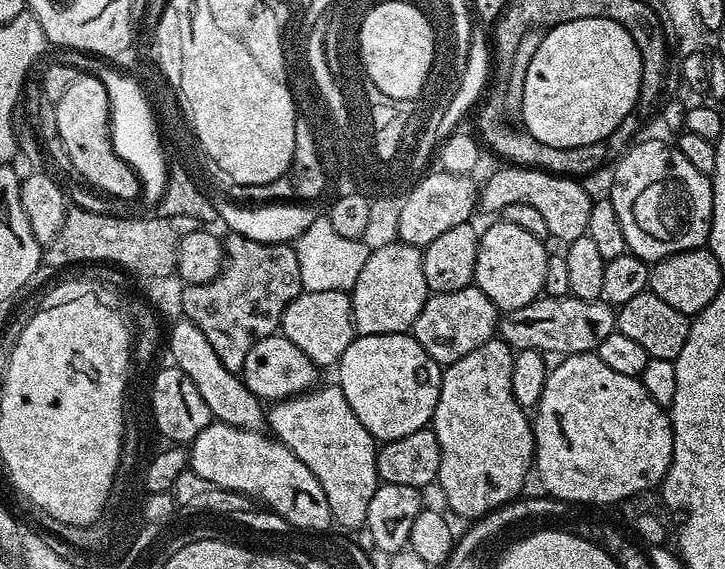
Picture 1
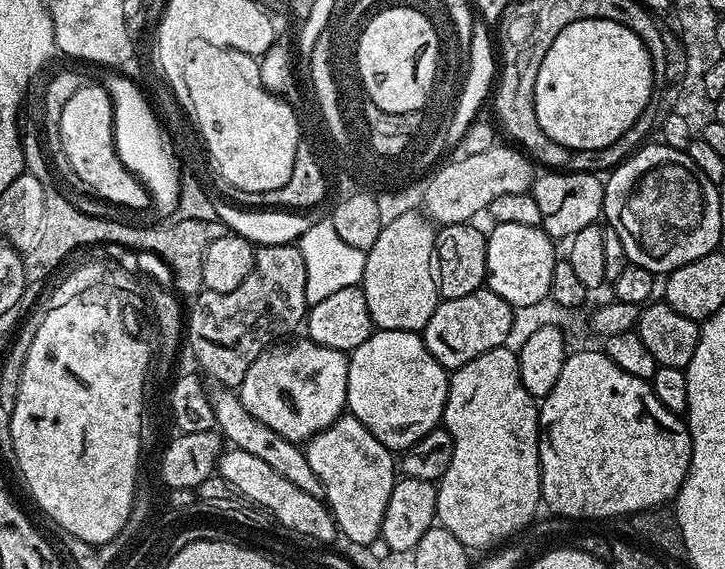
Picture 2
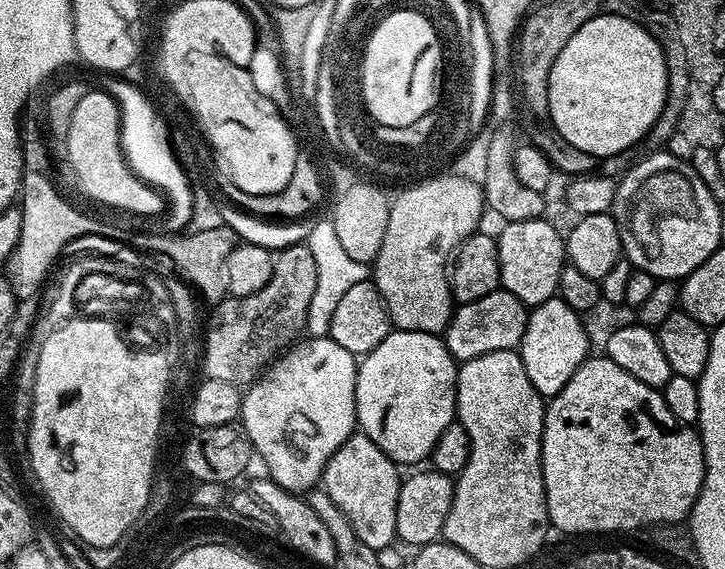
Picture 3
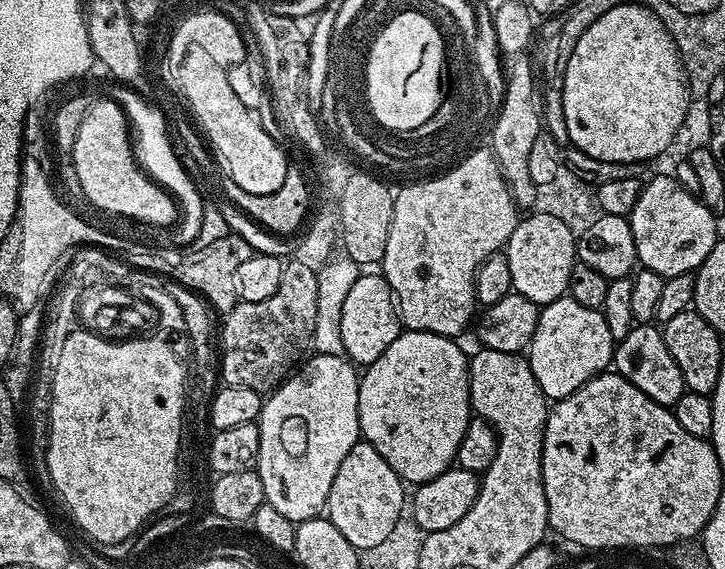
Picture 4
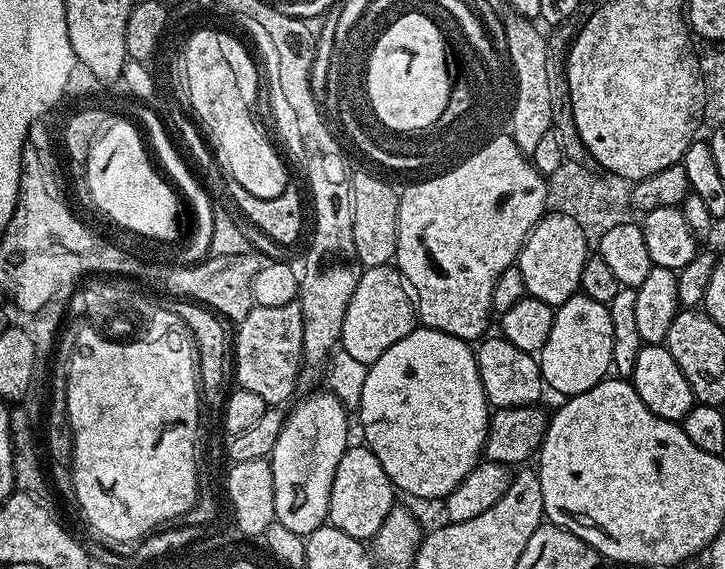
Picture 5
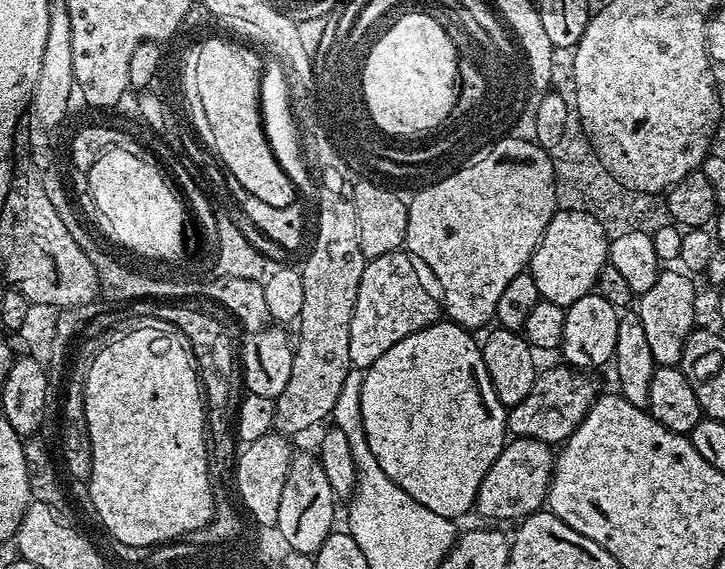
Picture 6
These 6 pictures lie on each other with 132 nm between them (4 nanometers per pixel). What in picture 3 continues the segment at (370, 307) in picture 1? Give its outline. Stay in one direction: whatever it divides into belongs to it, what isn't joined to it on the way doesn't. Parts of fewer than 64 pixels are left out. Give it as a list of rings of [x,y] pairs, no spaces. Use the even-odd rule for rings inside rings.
[[[438,180],[393,199],[391,205],[386,238],[382,238],[382,250],[378,250],[378,258],[374,262],[374,283],[388,307],[388,319],[397,329],[406,332],[443,333],[452,321],[454,311],[446,269],[460,243],[481,227],[480,215],[486,212],[484,189],[479,183],[468,184],[466,180]]]

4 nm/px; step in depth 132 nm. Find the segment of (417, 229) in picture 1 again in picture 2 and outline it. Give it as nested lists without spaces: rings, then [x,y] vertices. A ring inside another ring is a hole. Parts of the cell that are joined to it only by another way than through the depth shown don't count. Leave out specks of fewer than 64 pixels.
[[[503,143],[493,144],[490,150],[482,150],[482,154],[460,156],[431,175],[432,181],[424,192],[423,211],[437,225],[469,223],[473,219],[472,200],[488,206],[494,198],[502,198],[502,194],[522,194],[531,189],[538,175],[533,161],[521,149]]]

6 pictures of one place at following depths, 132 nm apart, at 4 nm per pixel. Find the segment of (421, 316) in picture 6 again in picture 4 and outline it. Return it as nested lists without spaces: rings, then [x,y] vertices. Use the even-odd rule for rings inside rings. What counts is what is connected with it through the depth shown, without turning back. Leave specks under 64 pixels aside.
[[[362,274],[354,282],[354,286],[350,286],[346,302],[342,302],[342,342],[347,359],[356,366],[374,363],[384,353],[386,346],[400,337],[401,331],[400,310],[396,307],[392,287],[383,275]]]

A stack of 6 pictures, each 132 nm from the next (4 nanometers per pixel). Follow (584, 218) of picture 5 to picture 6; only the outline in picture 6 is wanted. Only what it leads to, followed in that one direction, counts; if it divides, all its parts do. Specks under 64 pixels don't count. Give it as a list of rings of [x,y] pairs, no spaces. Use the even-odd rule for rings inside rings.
[[[569,123],[562,138],[554,142],[550,155],[556,179],[557,205],[566,210],[582,210],[598,218],[609,237],[635,232],[651,234],[657,232],[666,222],[663,199],[646,192],[635,192],[619,184],[610,174],[610,170],[606,170],[606,166],[602,166],[602,162],[596,157],[596,150],[579,123]]]

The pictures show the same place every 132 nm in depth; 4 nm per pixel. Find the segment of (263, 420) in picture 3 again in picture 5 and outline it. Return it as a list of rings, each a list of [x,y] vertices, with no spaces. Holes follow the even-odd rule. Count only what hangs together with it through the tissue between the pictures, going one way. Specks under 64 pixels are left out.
[[[321,390],[304,399],[285,417],[278,441],[268,458],[274,476],[277,523],[307,536],[327,521],[330,486],[341,456],[349,447],[348,412],[335,395]]]

